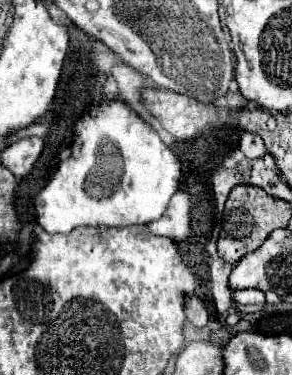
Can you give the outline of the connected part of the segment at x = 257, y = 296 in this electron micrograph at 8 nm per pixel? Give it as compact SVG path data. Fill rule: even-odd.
M243 289L243 291L233 293L233 301L243 303L243 305L261 305L265 303L265 293L259 289Z

